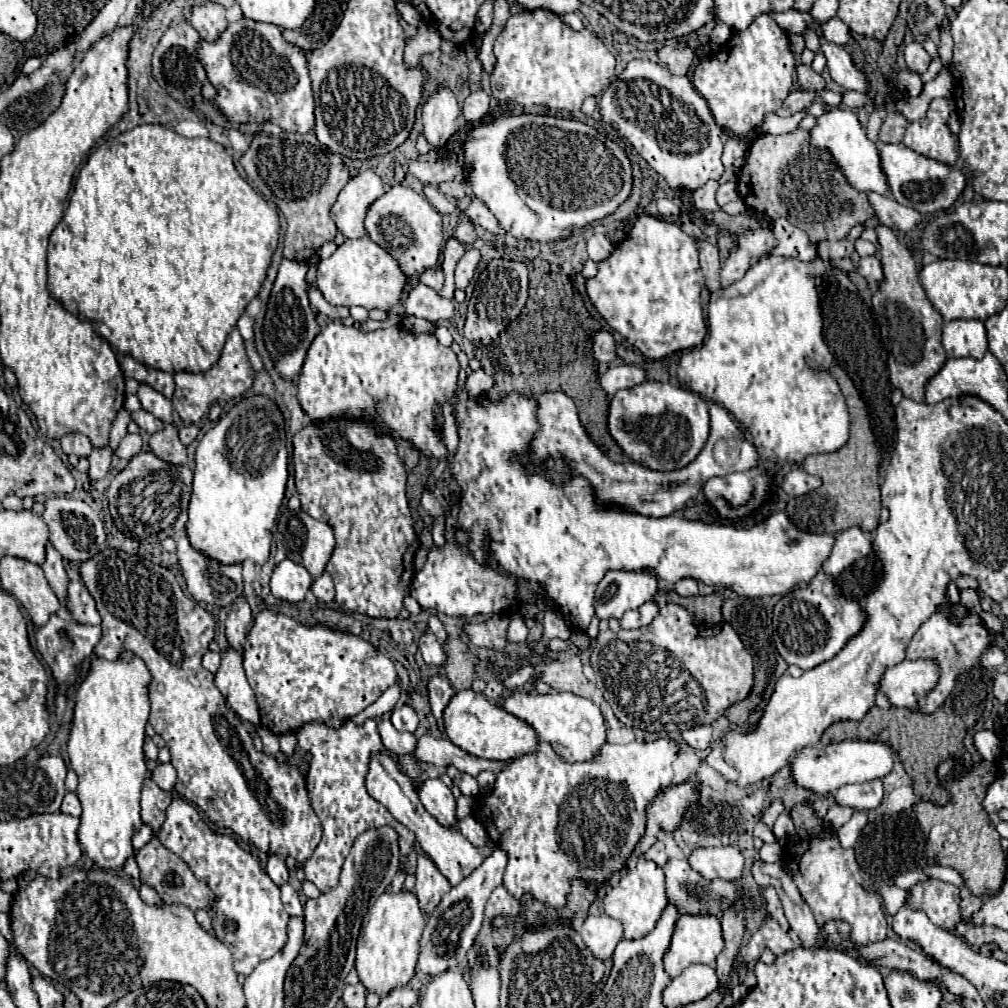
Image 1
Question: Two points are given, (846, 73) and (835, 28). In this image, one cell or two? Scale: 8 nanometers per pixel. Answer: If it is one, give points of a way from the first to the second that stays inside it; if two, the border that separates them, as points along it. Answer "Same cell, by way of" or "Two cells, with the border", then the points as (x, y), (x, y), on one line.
Two cells, with the border (820, 35), (824, 36), (828, 41), (831, 41), (836, 45), (845, 45)

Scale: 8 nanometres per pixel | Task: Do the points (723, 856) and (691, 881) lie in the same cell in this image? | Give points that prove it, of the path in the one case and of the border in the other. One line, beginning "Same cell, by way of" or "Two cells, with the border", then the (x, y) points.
Two cells, with the border (687, 859), (692, 869), (701, 873), (701, 876), (706, 881), (712, 882), (716, 879), (723, 879), (724, 881), (739, 883)

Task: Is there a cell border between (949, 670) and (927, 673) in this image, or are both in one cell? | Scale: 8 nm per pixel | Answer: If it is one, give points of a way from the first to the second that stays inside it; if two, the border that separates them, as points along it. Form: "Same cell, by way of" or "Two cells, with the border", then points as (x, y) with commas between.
Two cells, with the border (906, 660), (935, 659), (939, 663), (938, 685), (918, 703), (915, 710)

